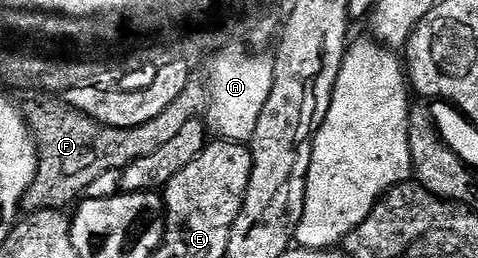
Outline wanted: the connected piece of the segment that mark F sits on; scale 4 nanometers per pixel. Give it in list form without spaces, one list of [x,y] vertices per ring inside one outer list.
[[[193,78],[185,86],[185,91],[162,114],[157,114],[153,122],[132,128],[105,126],[73,110],[55,94],[28,95],[24,99],[27,101],[21,104],[21,111],[27,129],[35,138],[39,165],[35,177],[23,194],[22,211],[30,214],[41,210],[66,209],[66,204],[74,205],[86,193],[90,183],[101,177],[101,174],[107,171],[119,172],[137,162],[137,158],[145,158],[145,154],[153,154],[153,150],[166,146],[185,127],[185,122],[198,120],[204,115],[207,89],[208,85],[202,79]]]

